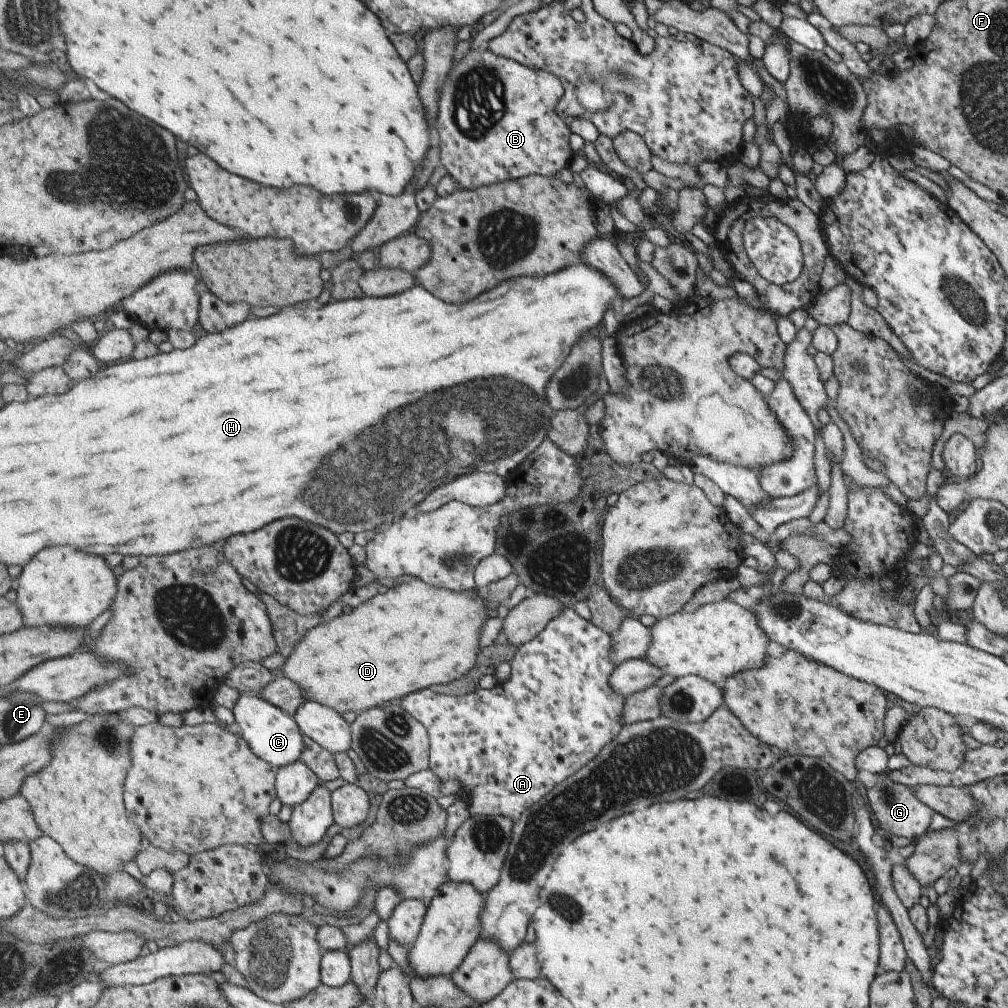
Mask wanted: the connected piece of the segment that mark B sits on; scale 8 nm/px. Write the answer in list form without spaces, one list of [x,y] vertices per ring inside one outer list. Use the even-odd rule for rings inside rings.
[[[486,46],[479,50],[466,54],[462,60],[457,60],[449,73],[442,99],[440,102],[438,121],[435,126],[435,141],[439,143],[441,152],[441,163],[447,172],[458,182],[459,187],[466,191],[472,191],[481,187],[491,187],[497,183],[508,182],[513,179],[520,179],[531,175],[543,175],[553,177],[559,170],[567,168],[574,154],[571,152],[571,130],[565,124],[565,119],[557,112],[556,106],[564,98],[564,86],[558,76],[547,71],[537,71],[519,64],[517,61],[500,57],[492,53]]]

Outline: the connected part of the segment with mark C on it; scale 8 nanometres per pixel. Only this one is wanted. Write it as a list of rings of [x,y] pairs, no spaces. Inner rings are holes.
[[[242,693],[233,710],[236,723],[240,727],[242,737],[263,760],[271,763],[276,769],[301,760],[304,748],[304,733],[300,724],[285,709],[269,702],[258,693]]]

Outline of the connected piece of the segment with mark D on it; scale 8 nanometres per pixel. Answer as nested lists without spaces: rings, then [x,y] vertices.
[[[414,577],[413,580],[402,582],[382,595],[375,595],[361,606],[352,609],[350,613],[343,612],[335,620],[330,623],[323,623],[312,628],[292,651],[292,654],[285,658],[285,664],[281,669],[285,676],[300,684],[305,690],[308,700],[314,700],[321,704],[337,709],[341,714],[345,712],[355,712],[360,714],[375,707],[381,707],[385,704],[399,702],[407,695],[414,692],[427,689],[428,686],[437,686],[437,684],[446,684],[457,678],[463,678],[465,674],[469,674],[475,668],[477,656],[479,656],[479,642],[481,642],[481,634],[483,634],[483,626],[489,618],[489,608],[487,608],[487,597],[484,590],[479,588],[467,592],[457,592],[453,589],[438,587],[437,585],[427,584],[424,580]]]

